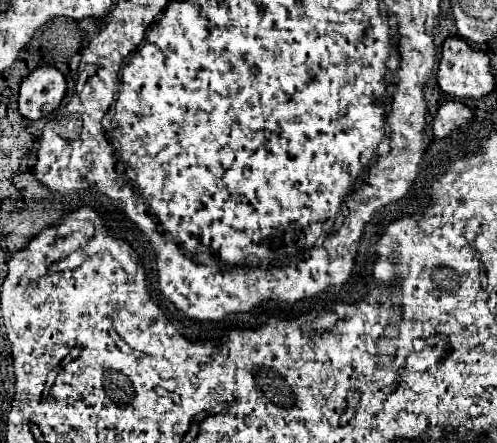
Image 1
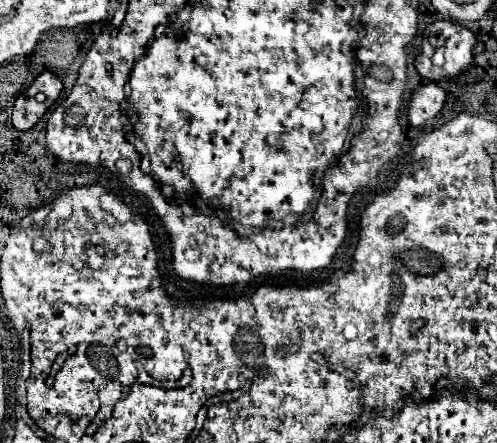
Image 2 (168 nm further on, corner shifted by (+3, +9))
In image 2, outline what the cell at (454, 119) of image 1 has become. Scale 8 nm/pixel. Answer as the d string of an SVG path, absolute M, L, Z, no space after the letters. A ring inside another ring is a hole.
M436 83L418 87L412 95L410 107L408 107L408 121L414 127L424 125L426 121L434 119L442 107L446 103L446 91L442 87L438 87Z

